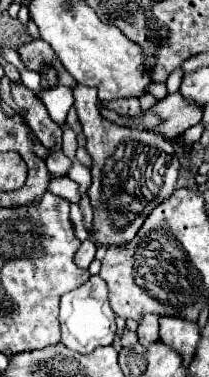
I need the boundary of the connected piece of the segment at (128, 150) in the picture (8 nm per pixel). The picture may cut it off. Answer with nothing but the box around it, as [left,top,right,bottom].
[73,85,179,247]

